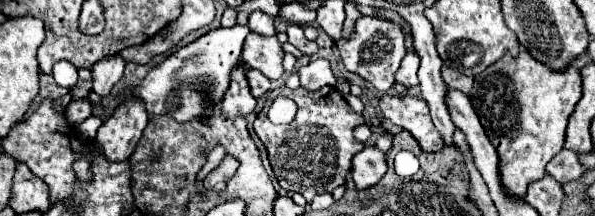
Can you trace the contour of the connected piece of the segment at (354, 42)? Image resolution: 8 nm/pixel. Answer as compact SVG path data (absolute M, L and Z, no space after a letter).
M361 17L355 25L355 33L349 39L341 39L337 43L339 55L345 63L345 69L351 73L357 73L365 81L369 81L377 91L387 91L393 87L395 71L399 69L401 59L405 57L405 45L403 45L403 31L393 25L391 21L379 19L379 17Z

